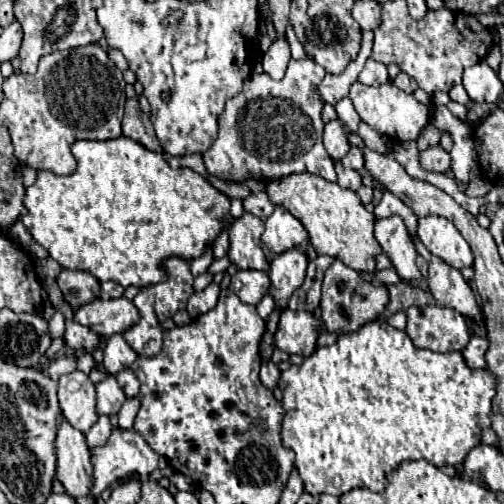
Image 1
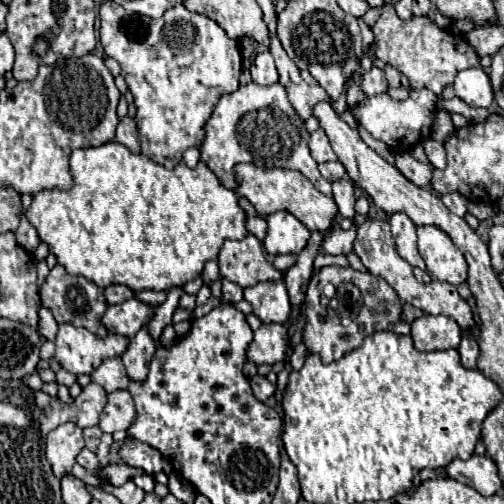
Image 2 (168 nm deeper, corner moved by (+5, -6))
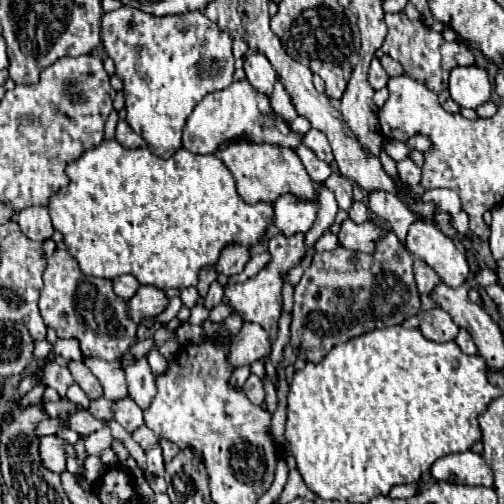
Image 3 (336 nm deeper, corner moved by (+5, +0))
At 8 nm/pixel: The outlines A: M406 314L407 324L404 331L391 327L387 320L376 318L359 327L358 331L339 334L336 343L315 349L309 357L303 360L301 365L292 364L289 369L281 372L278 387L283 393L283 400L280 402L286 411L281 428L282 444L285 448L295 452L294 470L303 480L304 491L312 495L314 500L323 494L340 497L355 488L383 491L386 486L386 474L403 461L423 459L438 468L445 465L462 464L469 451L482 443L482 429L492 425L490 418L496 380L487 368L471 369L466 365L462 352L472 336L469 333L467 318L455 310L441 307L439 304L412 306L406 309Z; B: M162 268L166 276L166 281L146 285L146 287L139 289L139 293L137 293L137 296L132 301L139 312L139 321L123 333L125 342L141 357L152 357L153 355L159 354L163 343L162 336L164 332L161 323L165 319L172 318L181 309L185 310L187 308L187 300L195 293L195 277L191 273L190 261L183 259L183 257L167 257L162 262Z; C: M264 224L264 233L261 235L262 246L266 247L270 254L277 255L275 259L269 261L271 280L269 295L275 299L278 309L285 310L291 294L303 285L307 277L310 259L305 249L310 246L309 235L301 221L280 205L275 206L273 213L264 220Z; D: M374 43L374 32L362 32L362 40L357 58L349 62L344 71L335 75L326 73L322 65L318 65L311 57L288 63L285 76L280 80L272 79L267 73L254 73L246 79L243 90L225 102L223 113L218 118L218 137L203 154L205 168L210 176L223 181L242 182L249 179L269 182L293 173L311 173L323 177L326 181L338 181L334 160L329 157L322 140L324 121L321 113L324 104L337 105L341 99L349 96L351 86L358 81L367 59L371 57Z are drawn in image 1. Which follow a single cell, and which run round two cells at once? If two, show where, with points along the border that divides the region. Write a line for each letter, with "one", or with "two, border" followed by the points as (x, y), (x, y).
A: two, border (405, 330), (410, 340), (418, 348), (428, 348), (438, 352), (449, 350), (461, 352)
B: one
C: two, border (304, 249), (301, 246), (295, 246), (277, 255)
D: two, border (326, 73), (318, 84), (318, 93), (324, 103)

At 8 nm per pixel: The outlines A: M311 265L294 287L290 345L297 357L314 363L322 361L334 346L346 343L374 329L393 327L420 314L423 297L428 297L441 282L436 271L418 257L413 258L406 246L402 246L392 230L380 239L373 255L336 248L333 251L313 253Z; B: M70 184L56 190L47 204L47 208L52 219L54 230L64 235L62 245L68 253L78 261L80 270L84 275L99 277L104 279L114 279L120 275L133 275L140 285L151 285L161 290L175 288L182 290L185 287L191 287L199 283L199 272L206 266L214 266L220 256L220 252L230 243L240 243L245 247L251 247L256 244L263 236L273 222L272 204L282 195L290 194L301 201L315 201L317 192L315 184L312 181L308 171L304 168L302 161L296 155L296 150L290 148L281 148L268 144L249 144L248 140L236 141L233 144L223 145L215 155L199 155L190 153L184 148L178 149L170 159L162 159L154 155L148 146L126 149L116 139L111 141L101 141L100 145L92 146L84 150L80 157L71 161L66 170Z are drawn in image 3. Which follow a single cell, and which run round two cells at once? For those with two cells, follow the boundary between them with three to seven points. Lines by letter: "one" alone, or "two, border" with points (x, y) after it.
A: two, border (413, 258), (412, 273), (418, 293), (422, 297)
B: two, border (215, 154), (233, 177), (236, 192), (246, 202), (263, 201), (271, 204)

